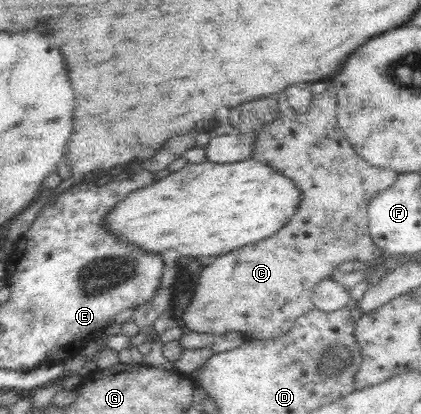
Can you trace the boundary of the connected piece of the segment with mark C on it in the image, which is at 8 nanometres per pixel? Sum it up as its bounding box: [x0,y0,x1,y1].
[181,81,400,340]

